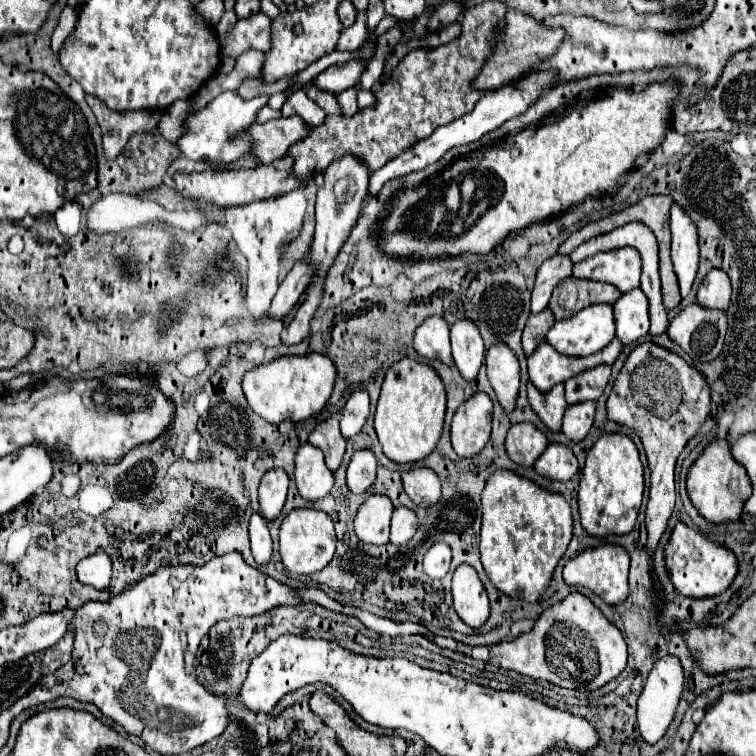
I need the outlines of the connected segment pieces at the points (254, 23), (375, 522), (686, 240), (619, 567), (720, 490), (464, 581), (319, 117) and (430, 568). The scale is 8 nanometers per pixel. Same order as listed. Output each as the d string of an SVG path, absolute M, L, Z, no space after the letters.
M261 11L247 19L239 19L231 31L231 39L225 45L225 55L237 57L247 49L267 51L267 47L271 45L269 33L271 33L271 19Z
M371 495L359 507L355 517L355 533L363 543L387 545L389 523L393 515L393 503L385 495Z
M677 205L671 209L671 259L679 279L681 295L687 297L699 271L699 231L687 211Z
M605 543L599 547L587 547L585 551L577 553L577 557L569 559L563 567L563 579L569 585L579 585L595 595L603 597L605 603L617 605L627 597L627 575L629 575L629 555L621 545Z
M713 441L691 465L687 475L687 493L693 507L715 525L735 523L743 515L743 505L751 497L751 483L739 463L735 463L727 441Z
M461 565L453 573L453 607L469 627L481 627L489 619L487 591L471 565Z
M301 89L301 91L295 91L283 105L281 109L283 117L293 117L293 115L299 115L301 119L305 119L309 125L319 125L323 123L325 119L325 113L319 111L319 107L315 107L315 103L307 97L307 93Z
M435 543L427 553L425 553L425 559L423 559L423 567L425 567L425 573L431 577L431 579L443 579L449 571L449 565L451 565L451 547L447 543Z

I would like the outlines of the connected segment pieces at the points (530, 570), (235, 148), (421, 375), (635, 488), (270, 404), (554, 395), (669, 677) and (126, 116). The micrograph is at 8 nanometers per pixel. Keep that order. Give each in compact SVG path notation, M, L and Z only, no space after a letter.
M501 469L483 489L481 563L489 581L505 595L537 601L571 541L571 511L561 493L547 491L533 481Z
M225 91L217 95L207 107L195 111L185 119L185 133L177 139L177 147L183 157L193 161L207 161L207 163L233 163L241 157L247 157L247 139L243 139L243 131L255 121L257 111L267 105L269 97L253 97L253 99L239 99L235 91Z
M415 359L395 363L385 375L375 409L375 431L385 455L395 463L415 463L431 455L443 433L445 403L447 393L433 367Z
M607 433L603 435L589 451L583 477L579 483L579 513L583 529L589 535L625 535L635 523L643 503L645 479L643 479L643 463L639 459L639 451L635 443L623 433Z
M283 355L269 363L263 363L243 377L243 393L249 407L267 423L277 425L283 421L305 421L313 413L319 413L331 397L335 383L335 367L327 355Z
M527 383L527 393L529 393L529 403L533 407L533 411L537 413L537 417L551 429L551 431L559 431L561 429L561 421L567 409L567 401L565 401L565 387L563 383L555 385L551 391L543 393L539 391L533 383Z
M667 655L663 659L659 659L649 677L647 679L653 679L653 699L649 699L649 705L641 705L641 713L639 713L639 731L643 735L643 739L647 743L657 743L665 731L669 729L669 725L673 723L675 719L675 713L677 713L677 705L683 697L683 691L685 691L685 673L683 673L683 667L681 667L681 661L673 655Z
M87 95L87 103L93 109L93 113L99 121L99 127L103 131L103 149L109 159L113 159L121 153L121 149L125 147L125 143L129 141L129 137L133 133L153 131L159 121L157 111L153 111L153 113L151 111L117 113L113 109L109 109L103 101L99 101L97 97L91 97L91 95Z

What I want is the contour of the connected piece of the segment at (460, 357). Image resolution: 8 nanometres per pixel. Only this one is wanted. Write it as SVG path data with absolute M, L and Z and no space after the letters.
M463 319L451 325L451 349L455 365L463 379L473 381L483 365L485 347L479 329L471 319Z

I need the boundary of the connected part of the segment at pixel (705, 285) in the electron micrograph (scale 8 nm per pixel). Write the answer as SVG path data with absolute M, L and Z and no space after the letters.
M713 269L703 279L699 291L697 291L697 303L711 309L725 311L731 301L731 279L725 271Z

